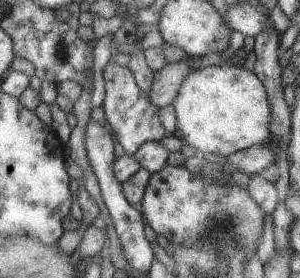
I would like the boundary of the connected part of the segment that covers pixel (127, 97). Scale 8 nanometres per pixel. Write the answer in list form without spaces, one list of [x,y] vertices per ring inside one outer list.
[[[109,61],[103,71],[105,97],[101,105],[105,111],[107,123],[125,153],[135,155],[144,143],[161,142],[168,134],[161,119],[161,110],[152,103],[150,95],[139,87],[130,66]]]

